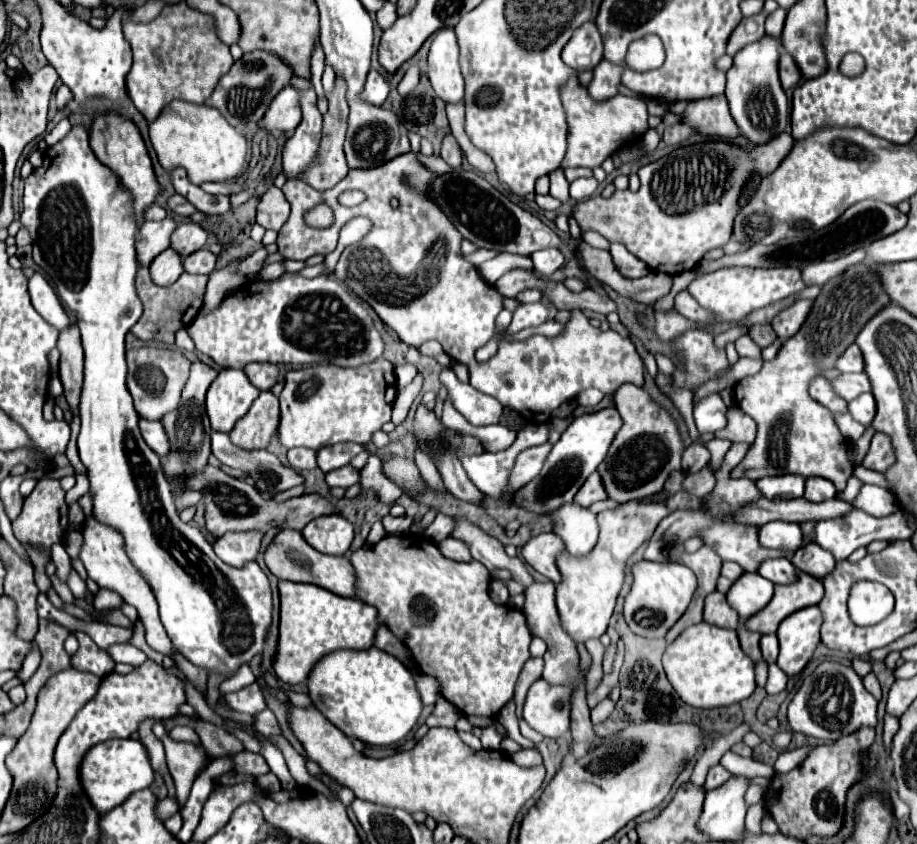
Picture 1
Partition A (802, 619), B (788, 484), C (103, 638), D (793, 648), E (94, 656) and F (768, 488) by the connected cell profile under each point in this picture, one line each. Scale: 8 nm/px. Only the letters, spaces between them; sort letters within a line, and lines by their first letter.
A D
B F
C
E

